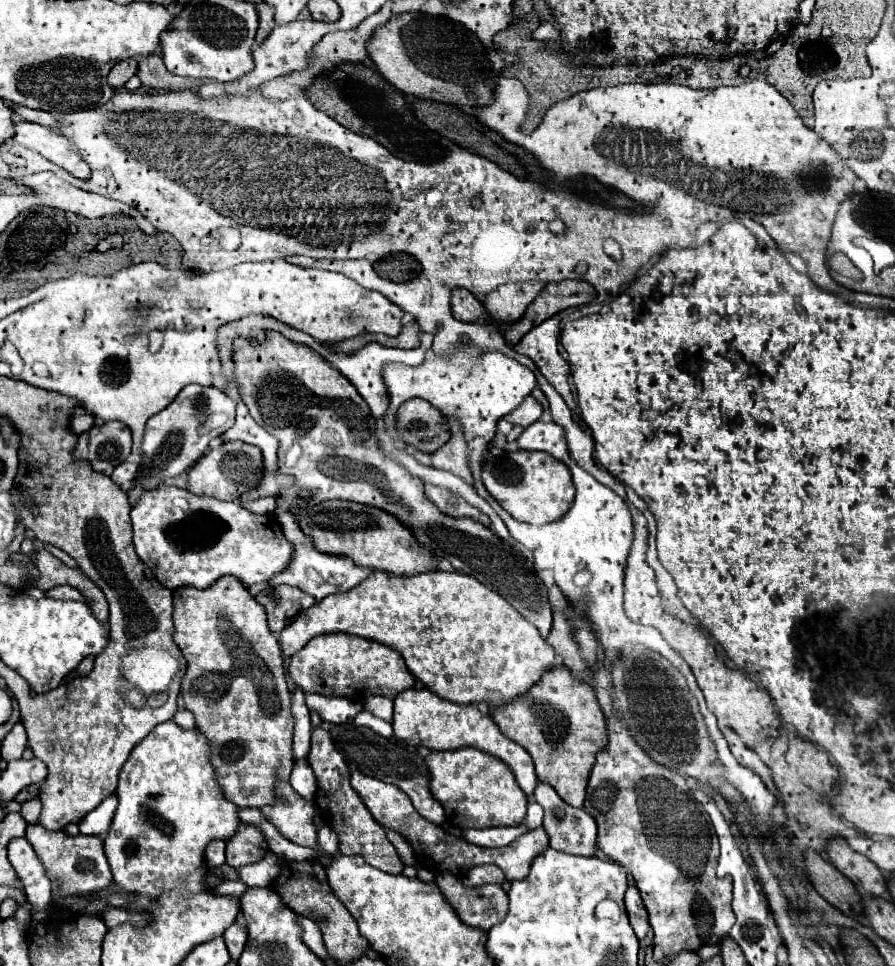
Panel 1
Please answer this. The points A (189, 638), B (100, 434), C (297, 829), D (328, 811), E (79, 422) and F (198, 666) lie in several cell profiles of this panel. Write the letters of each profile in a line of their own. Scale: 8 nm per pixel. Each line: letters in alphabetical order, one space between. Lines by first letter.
A F
B
C
D
E

